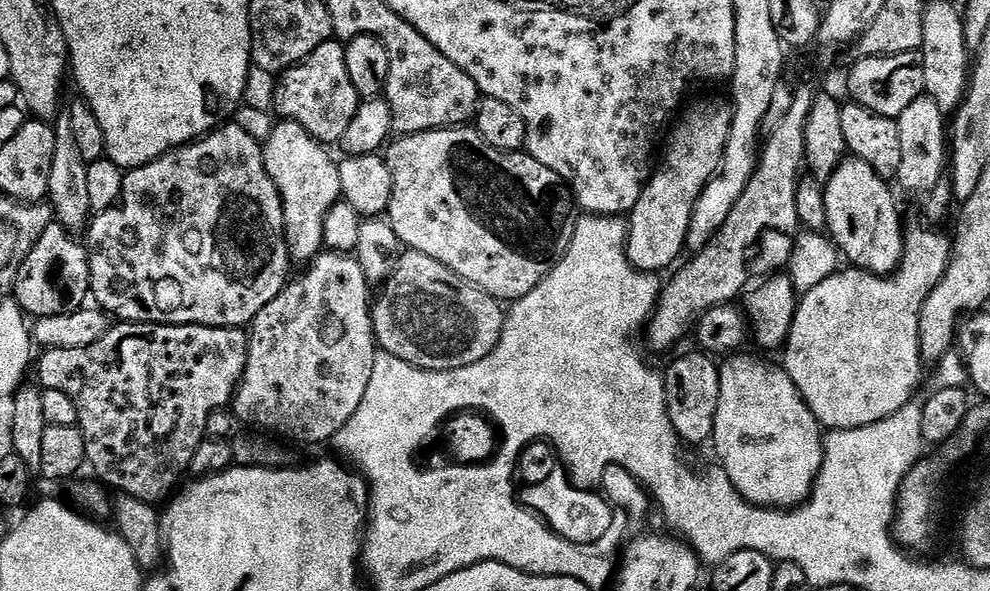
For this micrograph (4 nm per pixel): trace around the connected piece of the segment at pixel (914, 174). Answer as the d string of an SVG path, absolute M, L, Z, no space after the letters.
M928 95L918 97L898 118L902 134L902 166L894 177L908 192L931 192L934 185L945 175L950 158L950 136L946 131L946 114Z

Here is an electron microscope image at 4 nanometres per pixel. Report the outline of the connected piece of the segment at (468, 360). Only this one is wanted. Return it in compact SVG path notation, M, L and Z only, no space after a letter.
M401 251L400 259L381 288L384 289L377 296L375 293L371 301L372 329L377 345L383 351L394 354L394 358L410 362L410 366L418 366L431 372L454 370L470 366L474 362L482 362L482 358L486 358L486 354L490 354L494 346L498 346L506 315L501 301L486 294L478 286L466 282L458 274L454 274L454 270L442 266L442 262L434 262L430 254Z

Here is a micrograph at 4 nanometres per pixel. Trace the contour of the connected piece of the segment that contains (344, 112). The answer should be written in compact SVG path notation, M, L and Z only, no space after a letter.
M335 38L322 42L302 62L279 73L277 80L275 115L280 120L293 120L325 146L339 145L361 101L354 82L350 82L350 70L346 70L344 44Z

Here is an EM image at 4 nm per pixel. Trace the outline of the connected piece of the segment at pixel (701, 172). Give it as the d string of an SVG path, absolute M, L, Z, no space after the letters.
M727 99L700 100L697 104L690 104L683 109L674 127L667 133L662 155L652 175L648 177L642 198L638 198L626 220L628 261L639 272L663 273L663 268L671 269L677 263L675 260L686 252L694 206L702 190L706 190L706 186L716 177L726 142L730 138L732 105Z

